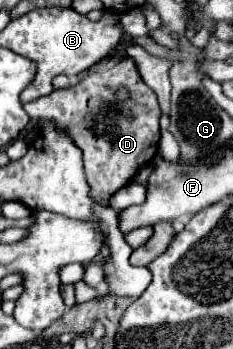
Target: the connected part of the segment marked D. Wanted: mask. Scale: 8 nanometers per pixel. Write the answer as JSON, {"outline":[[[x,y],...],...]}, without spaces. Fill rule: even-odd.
{"outline":[[[122,59],[108,71],[90,73],[68,89],[54,89],[50,95],[26,103],[24,109],[32,119],[54,121],[56,127],[74,141],[84,155],[84,175],[90,185],[90,197],[106,207],[110,205],[112,195],[126,187],[142,167],[152,163],[158,153],[162,111],[158,107],[156,93],[140,81],[140,73],[132,59]],[[118,89],[128,89],[130,93],[122,109],[132,119],[94,119],[94,109],[108,111],[108,107],[116,103]]]}

